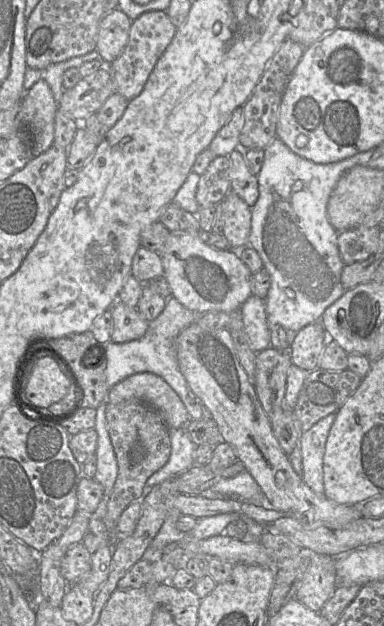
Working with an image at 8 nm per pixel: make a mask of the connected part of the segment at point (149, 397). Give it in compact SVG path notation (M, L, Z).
M150 372L133 374L109 390L107 403L116 404L128 400L148 404L159 413L171 430L185 427L190 420L177 393L164 379Z

